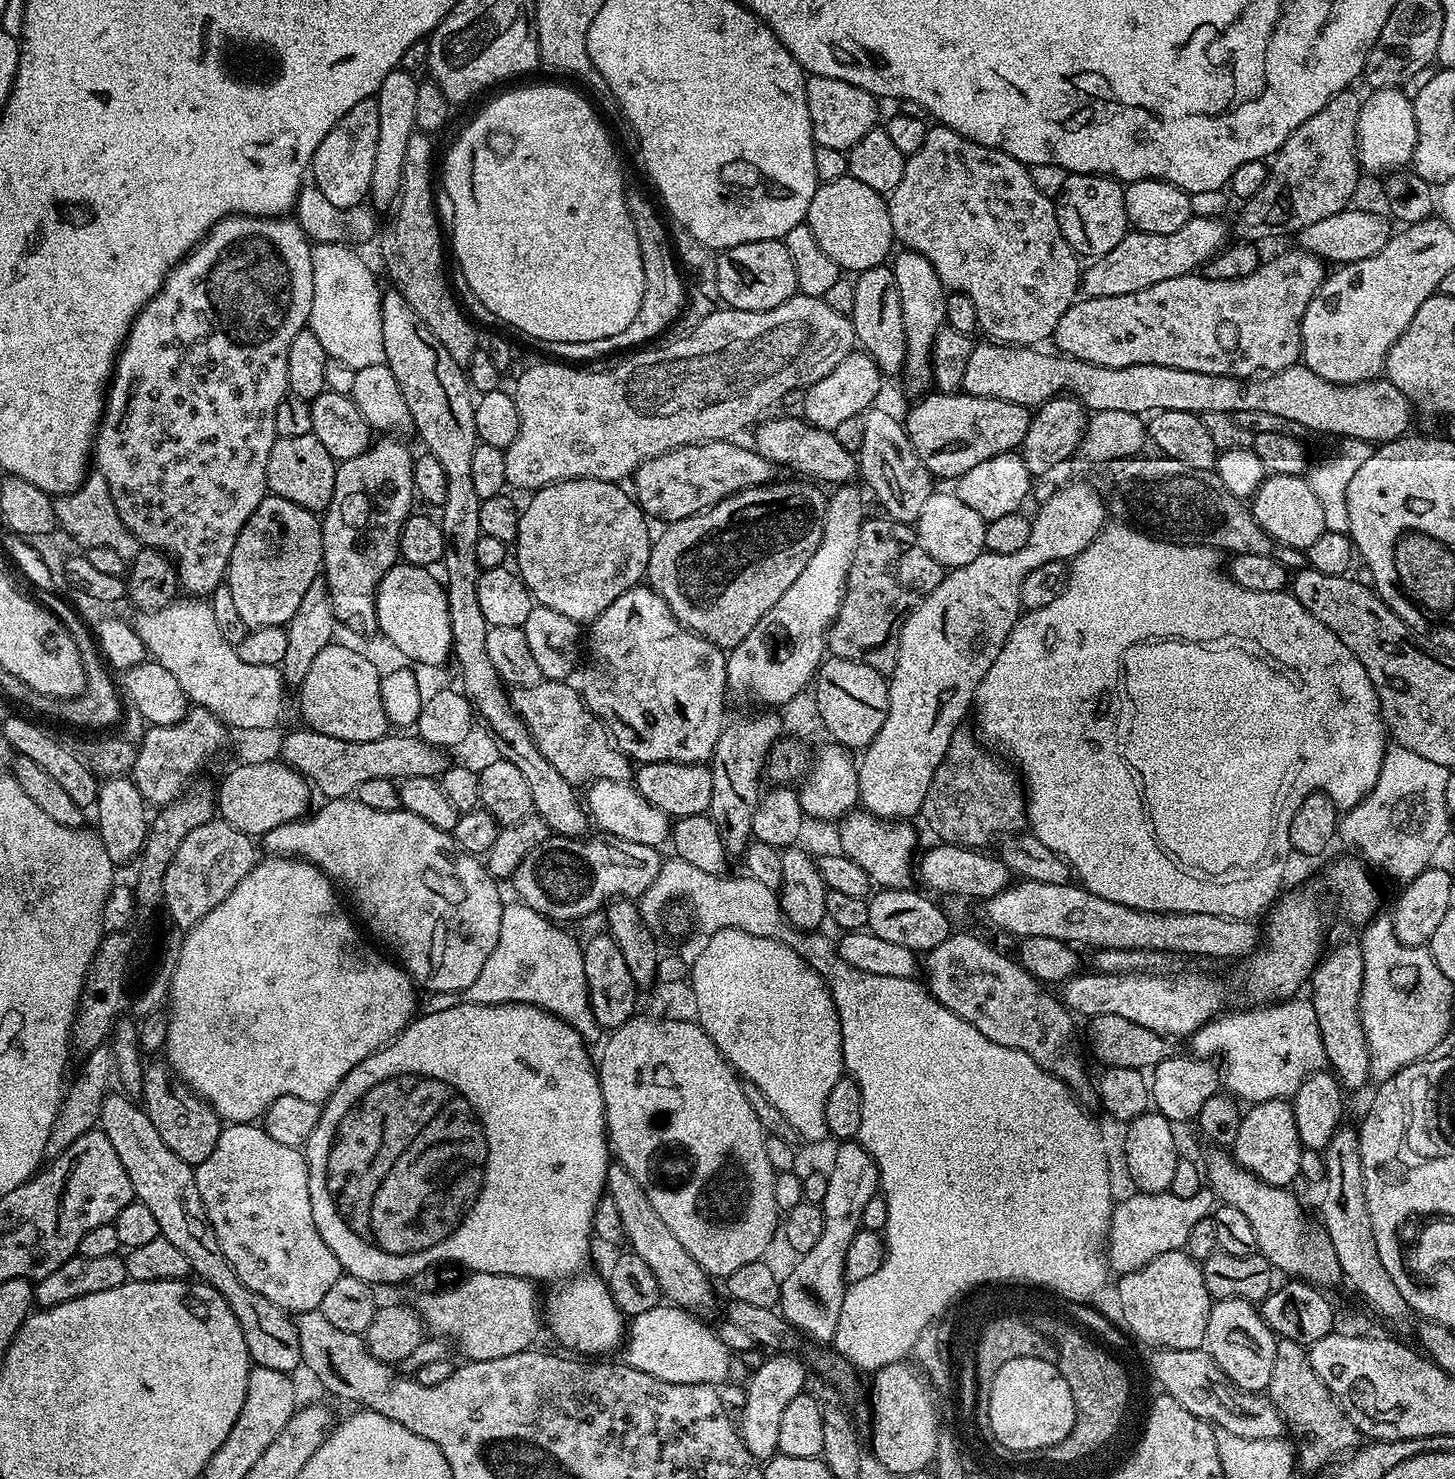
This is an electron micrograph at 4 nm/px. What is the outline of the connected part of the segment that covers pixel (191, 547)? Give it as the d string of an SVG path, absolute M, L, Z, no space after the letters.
M230 214L224 220L219 220L212 228L212 231L172 269L164 278L164 284L156 291L156 297L147 304L141 312L136 315L136 321L133 322L132 328L128 331L128 337L124 340L124 347L119 349L116 357L116 366L110 376L110 387L104 406L104 414L100 417L100 429L96 432L94 441L94 464L106 478L106 486L110 486L110 498L118 510L118 518L131 532L136 535L137 540L145 548L157 548L160 552L167 552L172 558L176 568L179 587L192 598L211 597L212 591L219 584L225 583L228 575L228 563L230 554L234 550L234 542L238 542L238 534L242 526L246 526L246 518L258 510L258 502L262 502L268 492L268 483L266 482L266 461L270 459L270 446L274 446L276 441L276 427L274 426L274 417L278 411L278 404L282 402L285 396L289 395L288 379L286 378L286 354L290 354L290 342L294 342L294 334L298 334L304 329L308 322L310 314L310 302L314 302L314 268L310 266L310 254L312 253L312 244L308 235L303 232L300 225L292 218L277 218L275 216L242 216L239 214Z

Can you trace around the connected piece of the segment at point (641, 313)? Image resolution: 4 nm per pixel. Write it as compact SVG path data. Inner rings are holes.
M629 191L627 193L628 198L628 212L630 215L632 215L632 221L634 222L634 234L638 234L638 250L642 254L642 274L644 275L644 293L642 294L642 306L638 310L638 314L634 314L634 322L630 322L630 326L626 326L626 330L620 331L619 334L610 334L610 338L598 338L594 342L550 342L546 345L546 351L549 352L549 357L555 358L557 361L560 362L588 362L584 360L600 360L603 358L603 356L608 356L611 354L611 352L620 352L623 353L625 350L636 350L639 349L641 346L647 345L649 342L655 341L652 340L655 338L655 336L660 336L669 331L671 329L672 324L675 320L677 320L680 316L680 313L683 312L684 306L686 303L686 280L685 277L682 275L681 269L678 267L678 261L676 258L676 254L674 251L674 244L673 241L670 239L670 232L668 236L668 228L666 225L663 224L662 221L660 221L660 216L658 213L655 212L654 209L652 209L652 204L650 201L647 200L646 197L643 196L640 192L632 192Z

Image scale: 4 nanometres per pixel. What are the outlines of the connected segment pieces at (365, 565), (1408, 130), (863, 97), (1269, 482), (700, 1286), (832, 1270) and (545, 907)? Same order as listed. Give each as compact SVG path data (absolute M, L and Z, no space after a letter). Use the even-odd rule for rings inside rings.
M376 438L370 447L358 458L341 460L334 474L334 494L322 513L322 550L324 562L322 579L332 596L332 605L336 607L336 618L341 625L353 628L356 632L377 631L376 627L376 591L382 578L401 559L400 535L402 526L413 511L414 489L412 486L411 452L400 438Z
M1378 88L1363 97L1356 127L1356 146L1360 167L1365 173L1388 174L1400 170L1418 147L1416 138L1416 115L1412 100L1399 88Z
M809 75L805 79L806 106L810 110L810 126L812 139L816 144L830 146L834 150L847 152L858 142L858 138L866 138L871 128L877 127L877 97L871 96L858 86L850 86L850 82L842 82L838 78L822 78Z
M1265 475L1262 486L1250 501L1250 507L1258 526L1262 526L1273 540L1291 548L1306 550L1317 538L1322 538L1326 530L1318 494L1314 494L1304 476Z
M619 1162L609 1163L606 1192L614 1198L618 1206L627 1247L634 1254L638 1254L638 1258L642 1258L642 1262L646 1262L650 1270L654 1270L654 1278L658 1278L661 1293L675 1307L683 1308L693 1314L700 1314L703 1308L710 1307L713 1281L708 1273L702 1270L702 1266L698 1266L698 1262L690 1258L690 1250L686 1250L686 1246L682 1246L682 1242L674 1238L670 1226L666 1226L662 1218L658 1218L658 1210L650 1206L650 1198L646 1198L646 1190L642 1190L638 1178L634 1178L634 1174L630 1174L630 1170Z
M840 1142L835 1145L832 1168L827 1169L828 1185L823 1202L824 1225L822 1238L814 1250L803 1253L800 1260L788 1273L783 1273L780 1282L780 1303L778 1311L789 1326L796 1329L801 1337L809 1336L824 1346L835 1341L838 1318L842 1314L842 1302L846 1291L844 1262L850 1238L860 1231L862 1209L866 1202L878 1194L880 1175L872 1155L858 1142Z
M592 834L587 838L575 836L549 835L546 842L542 842L530 854L526 854L524 861L518 866L518 870L510 878L510 884L516 887L516 892L523 903L530 905L535 912L540 912L553 922L568 922L564 920L580 920L591 912L596 912L609 902L620 898L639 901L654 878L658 878L658 872L662 863L660 848L654 846L642 846L642 842L626 842L617 836L607 834Z

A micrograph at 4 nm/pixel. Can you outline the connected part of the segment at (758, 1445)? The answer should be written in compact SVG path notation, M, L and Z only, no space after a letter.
M796 1354L769 1355L762 1362L762 1366L750 1372L746 1381L748 1389L744 1392L744 1405L740 1408L740 1416L738 1412L738 1431L742 1442L746 1446L746 1450L750 1450L752 1457L761 1462L769 1461L779 1453L778 1429L780 1423L782 1423L782 1413L786 1411L786 1406L790 1406L790 1402L794 1402L794 1398L798 1398L805 1391L804 1379L807 1378L809 1369L806 1367L806 1364L806 1369L804 1369L803 1362L798 1357L792 1355Z

